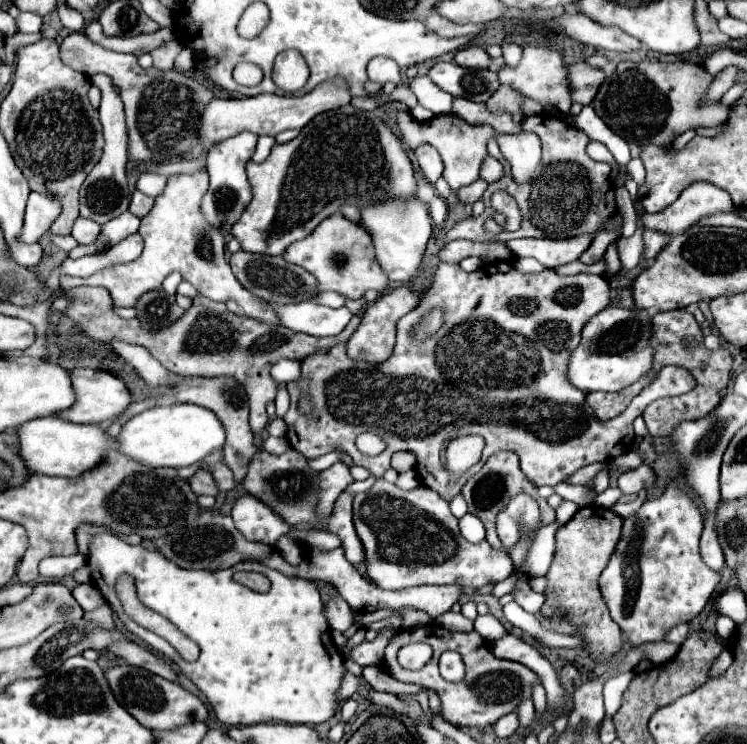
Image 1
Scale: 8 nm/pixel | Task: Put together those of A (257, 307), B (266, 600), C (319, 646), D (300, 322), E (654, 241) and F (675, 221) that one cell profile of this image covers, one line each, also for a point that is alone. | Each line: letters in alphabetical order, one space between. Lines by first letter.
A
B C
D
E
F

